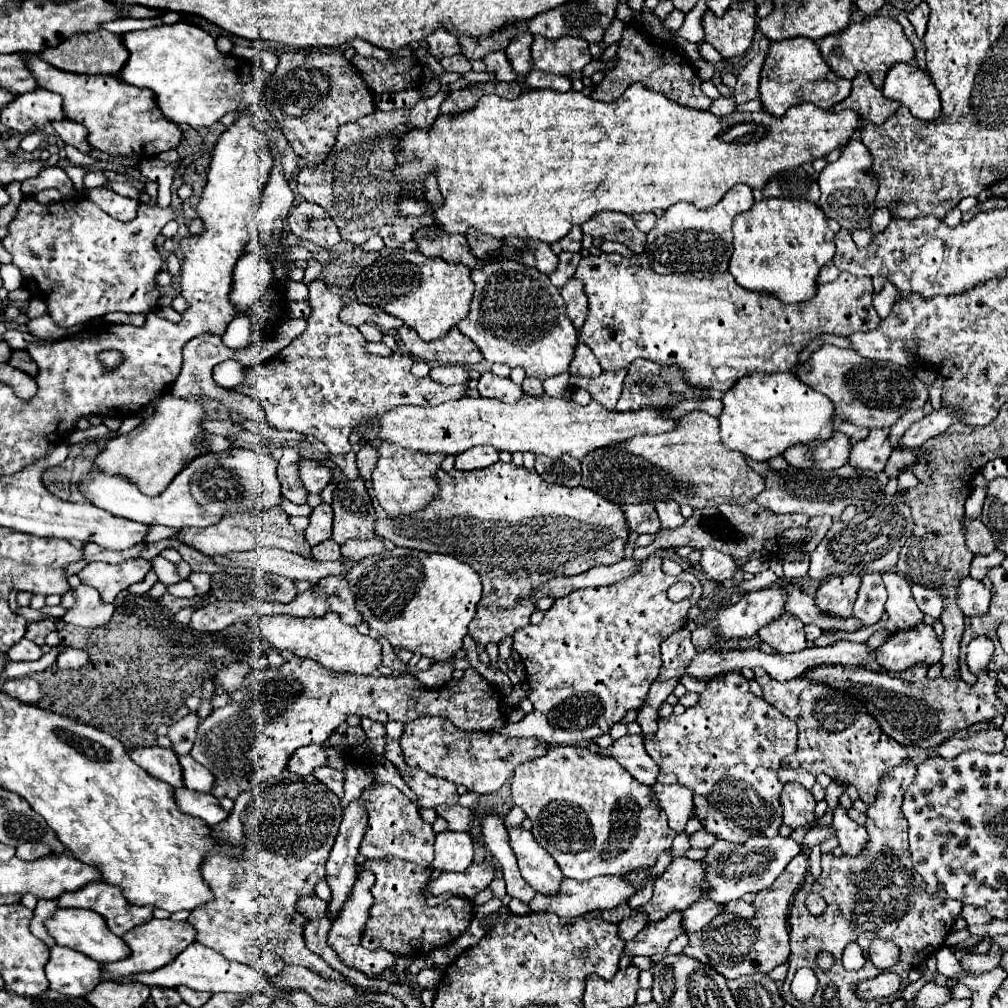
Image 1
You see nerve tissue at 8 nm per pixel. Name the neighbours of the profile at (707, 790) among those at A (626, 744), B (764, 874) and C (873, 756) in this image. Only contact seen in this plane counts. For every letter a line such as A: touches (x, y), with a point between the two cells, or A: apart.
A: touches (650, 756)
B: touches (747, 838)
C: touches (788, 718)

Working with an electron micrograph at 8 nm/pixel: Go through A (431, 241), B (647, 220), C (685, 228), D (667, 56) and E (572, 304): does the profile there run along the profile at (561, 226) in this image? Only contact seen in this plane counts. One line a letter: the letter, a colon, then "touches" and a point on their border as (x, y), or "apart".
A: touches (446, 232)
B: touches (643, 212)
C: touches (709, 206)
D: touches (650, 90)
E: apart

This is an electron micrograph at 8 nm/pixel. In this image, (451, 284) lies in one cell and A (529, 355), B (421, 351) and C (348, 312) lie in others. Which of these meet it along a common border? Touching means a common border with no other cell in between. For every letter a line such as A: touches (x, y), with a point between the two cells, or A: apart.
A: touches (471, 298)
B: touches (427, 340)
C: touches (382, 310)

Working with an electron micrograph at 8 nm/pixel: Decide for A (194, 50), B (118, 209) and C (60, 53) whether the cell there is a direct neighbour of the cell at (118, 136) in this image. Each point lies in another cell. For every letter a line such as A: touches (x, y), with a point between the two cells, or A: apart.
A: touches (151, 98)
B: apart
C: touches (70, 71)

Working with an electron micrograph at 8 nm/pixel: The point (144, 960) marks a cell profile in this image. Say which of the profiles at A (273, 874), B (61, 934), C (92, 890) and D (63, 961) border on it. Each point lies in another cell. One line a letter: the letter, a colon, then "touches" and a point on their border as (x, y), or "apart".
A: touches (194, 928)
B: touches (125, 958)
C: touches (136, 926)
D: touches (101, 973)

